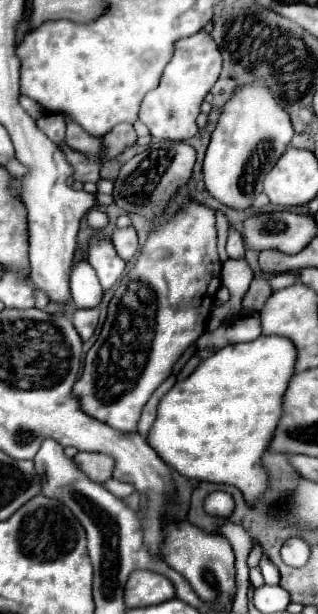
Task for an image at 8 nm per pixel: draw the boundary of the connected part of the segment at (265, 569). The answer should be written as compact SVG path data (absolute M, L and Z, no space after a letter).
M267 555L261 557L259 567L261 567L261 573L263 573L263 577L265 577L265 583L269 583L269 585L277 585L277 583L279 583L279 571L277 571L277 567L269 561Z

